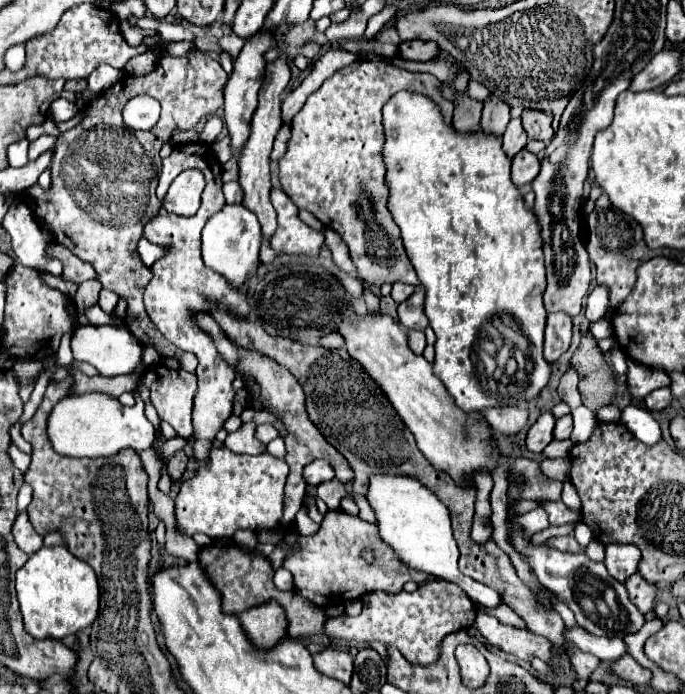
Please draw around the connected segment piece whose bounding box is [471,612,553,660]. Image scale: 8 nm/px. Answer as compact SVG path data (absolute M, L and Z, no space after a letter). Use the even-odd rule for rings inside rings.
M479 612L475 616L473 626L481 632L481 636L491 644L497 646L503 652L515 654L519 660L529 660L529 656L539 656L541 660L549 660L553 646L543 636L533 634L531 630L521 630L515 626L505 626L497 618Z

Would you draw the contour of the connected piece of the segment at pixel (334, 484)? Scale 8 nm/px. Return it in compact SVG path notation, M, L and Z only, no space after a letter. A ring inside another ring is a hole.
M337 478L319 484L319 486L315 488L315 492L317 492L317 498L321 498L321 500L329 506L329 510L337 510L341 498L347 494L347 492L345 492L345 486L343 486Z

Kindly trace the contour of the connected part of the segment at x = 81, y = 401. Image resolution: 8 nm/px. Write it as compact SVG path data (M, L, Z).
M105 392L91 394L69 394L61 398L47 418L47 436L53 450L69 458L101 458L113 456L123 448L137 452L151 448L155 428L143 412L145 404L137 400L135 406L123 406L115 396Z

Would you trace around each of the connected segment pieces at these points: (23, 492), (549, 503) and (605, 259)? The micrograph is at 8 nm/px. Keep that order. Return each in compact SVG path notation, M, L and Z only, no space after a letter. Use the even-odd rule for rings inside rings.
M24 483L17 497L17 508L19 511L26 510L32 501L33 490L29 484Z
M539 500L539 504L543 506L543 510L549 514L549 522L551 524L567 524L567 522L575 522L579 520L579 516L575 512L569 512L567 506L563 502L553 502L553 500Z
M605 194L599 196L595 202L595 210L587 216L587 252L591 262L595 264L595 278L599 286L609 288L609 302L611 308L621 306L625 298L631 294L635 280L637 280L637 266L645 260L647 246L643 242L643 232L641 226L623 214L619 208L615 208Z

